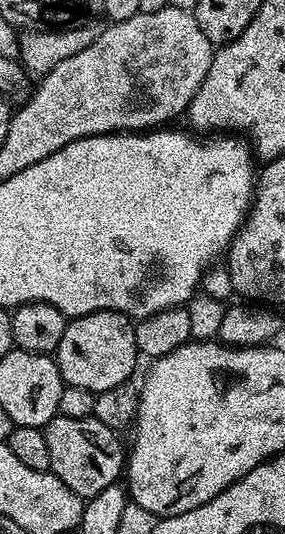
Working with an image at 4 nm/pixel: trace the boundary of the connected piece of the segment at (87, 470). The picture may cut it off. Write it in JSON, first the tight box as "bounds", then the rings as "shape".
{"bounds":[43,415,126,497],"shape":[[[59,415],[53,417],[43,430],[46,447],[50,447],[51,472],[79,497],[94,497],[121,480],[126,465],[126,449],[116,438],[119,437],[117,430],[98,421],[95,416],[70,419]]]}

